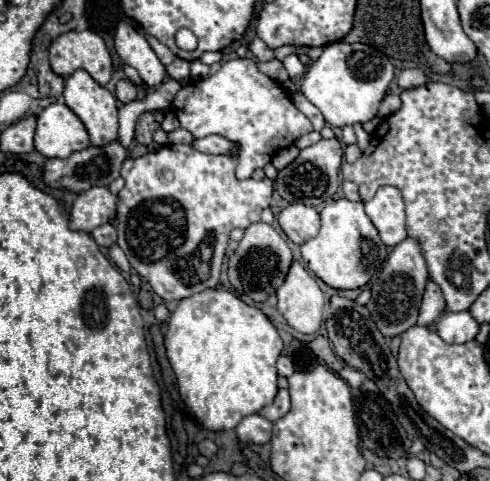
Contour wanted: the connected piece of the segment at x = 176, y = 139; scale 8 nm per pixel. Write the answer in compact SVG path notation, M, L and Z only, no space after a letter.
M178 128L178 130L170 132L168 138L170 138L172 144L190 144L194 140L194 136L188 130L184 130L184 128Z

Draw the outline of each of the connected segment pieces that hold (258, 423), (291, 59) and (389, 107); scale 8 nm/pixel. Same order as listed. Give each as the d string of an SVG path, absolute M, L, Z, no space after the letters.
M260 414L246 416L238 426L236 434L242 442L254 442L254 444L266 444L272 438L272 422L266 420Z
M296 54L286 56L286 58L282 60L282 64L286 66L286 70L288 70L290 78L296 78L296 76L300 76L300 74L304 72L304 66L302 66L302 62L298 60L298 56L296 56Z
M388 94L380 106L380 116L390 116L392 112L396 112L400 108L400 98L396 94Z

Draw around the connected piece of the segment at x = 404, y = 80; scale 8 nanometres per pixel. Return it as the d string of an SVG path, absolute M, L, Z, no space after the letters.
M406 68L398 76L400 88L414 88L414 86L422 86L422 84L428 84L428 82L430 82L430 78L424 74L422 68Z

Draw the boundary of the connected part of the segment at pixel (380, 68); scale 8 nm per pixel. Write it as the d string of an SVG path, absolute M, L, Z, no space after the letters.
M328 44L322 56L302 76L300 92L324 114L330 126L354 126L372 120L378 114L378 106L394 78L394 66L386 54L376 52L366 44Z

